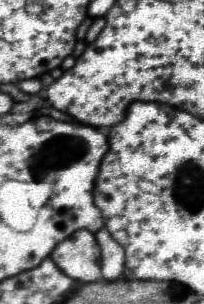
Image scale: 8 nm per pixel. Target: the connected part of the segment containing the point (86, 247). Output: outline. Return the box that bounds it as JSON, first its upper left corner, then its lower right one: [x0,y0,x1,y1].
[51,230,101,282]

